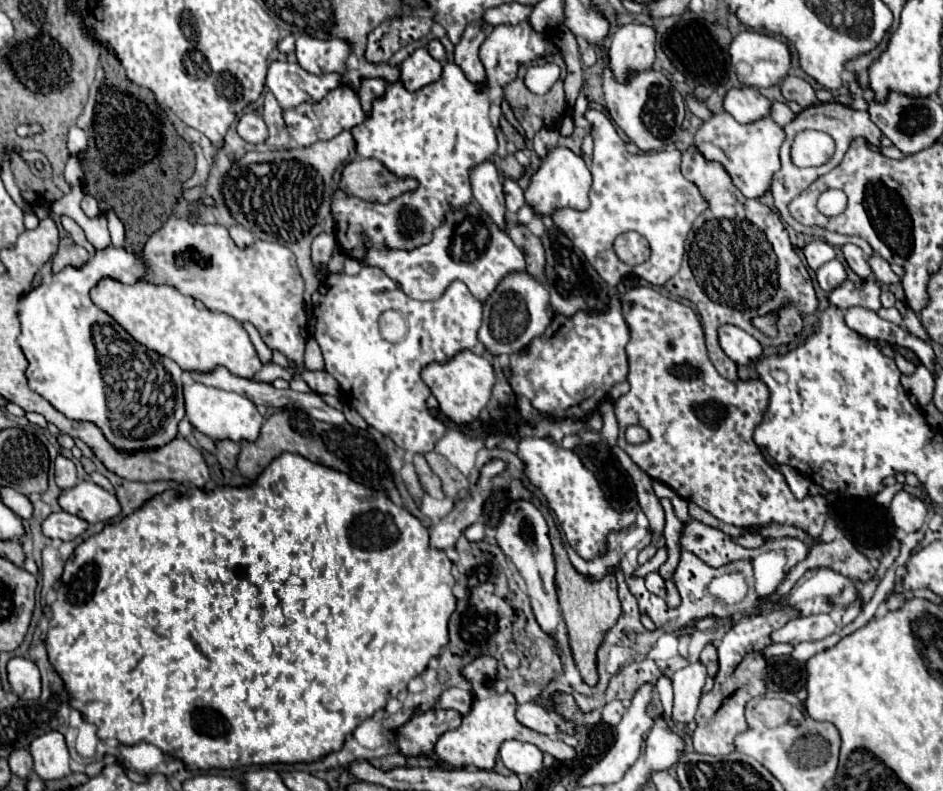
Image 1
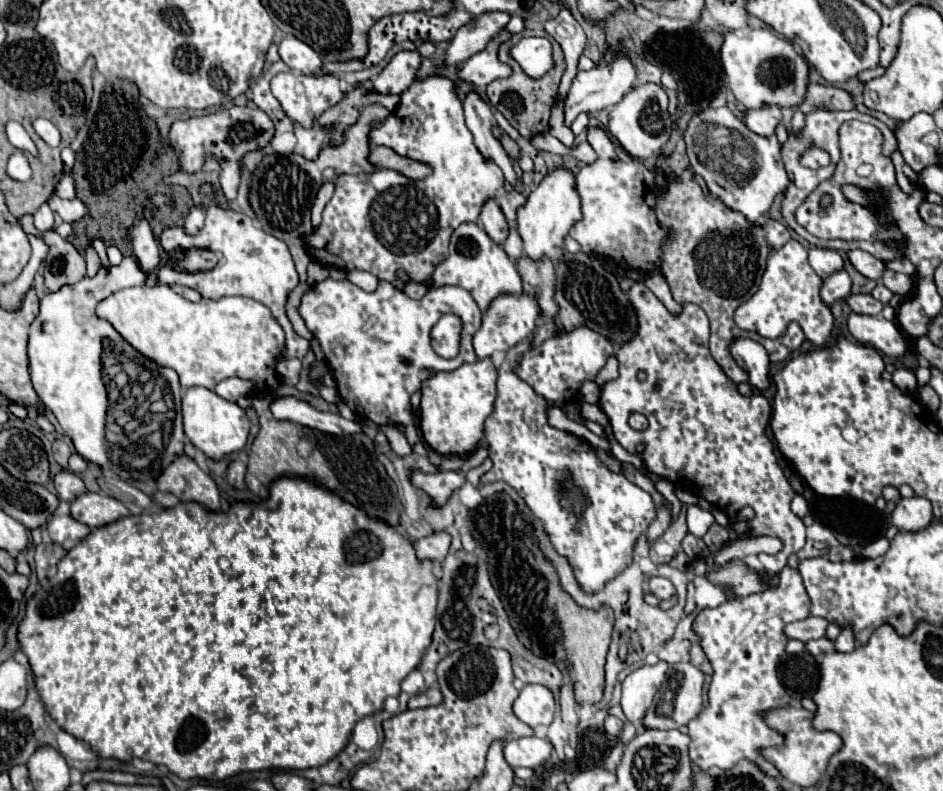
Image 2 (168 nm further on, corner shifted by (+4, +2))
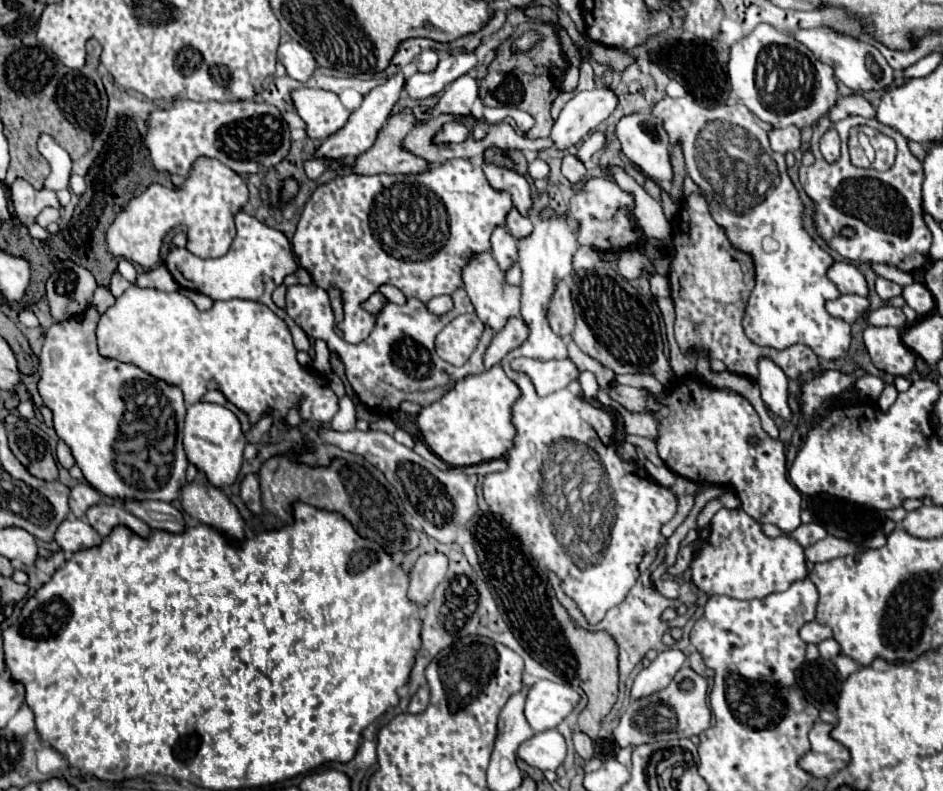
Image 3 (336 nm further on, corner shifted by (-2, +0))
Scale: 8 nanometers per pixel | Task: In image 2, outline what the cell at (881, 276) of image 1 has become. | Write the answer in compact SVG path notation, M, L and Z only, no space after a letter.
M887 270L885 276L883 276L883 284L893 292L893 294L899 294L899 296L909 296L913 292L913 278L907 276L907 274L897 274L893 270Z

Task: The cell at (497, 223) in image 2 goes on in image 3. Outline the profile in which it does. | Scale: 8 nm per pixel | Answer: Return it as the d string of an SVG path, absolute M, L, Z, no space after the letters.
M497 226L491 236L491 252L503 270L509 270L517 262L517 240L505 226Z

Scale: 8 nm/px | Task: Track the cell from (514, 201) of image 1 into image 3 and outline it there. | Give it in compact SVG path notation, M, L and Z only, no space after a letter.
M511 208L511 212L507 214L507 222L505 222L507 230L515 236L515 238L523 238L527 234L531 234L533 230L533 222L529 216L523 216L517 208Z

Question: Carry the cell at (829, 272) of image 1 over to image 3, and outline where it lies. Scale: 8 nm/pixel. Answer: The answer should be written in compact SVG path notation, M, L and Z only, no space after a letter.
M841 294L835 300L829 300L825 304L827 312L835 318L843 318L845 322L855 322L859 320L867 310L869 310L869 300L859 296L859 294Z

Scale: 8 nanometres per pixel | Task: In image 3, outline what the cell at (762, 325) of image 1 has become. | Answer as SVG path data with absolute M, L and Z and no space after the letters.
M731 89L725 106L699 106L699 102L690 94L684 98L667 96L655 104L653 114L663 120L671 144L675 144L677 140L683 144L689 176L705 194L715 222L719 222L727 230L733 246L747 250L755 260L757 284L749 296L743 316L745 334L759 346L787 348L795 342L801 342L809 346L819 358L843 358L851 344L851 328L845 320L833 318L825 310L825 302L839 296L839 290L835 290L835 284L827 278L827 266L831 266L833 258L825 250L821 250L817 242L803 230L801 198L791 178L787 176L785 158L781 154L775 154L771 146L767 146L764 122Z

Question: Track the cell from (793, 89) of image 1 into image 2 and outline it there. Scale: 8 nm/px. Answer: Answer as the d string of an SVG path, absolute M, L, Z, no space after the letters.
M809 84L805 102L799 106L799 110L803 114L809 114L809 112L815 112L817 108L825 108L825 110L853 110L855 108L855 98L849 92L841 90L841 88Z

